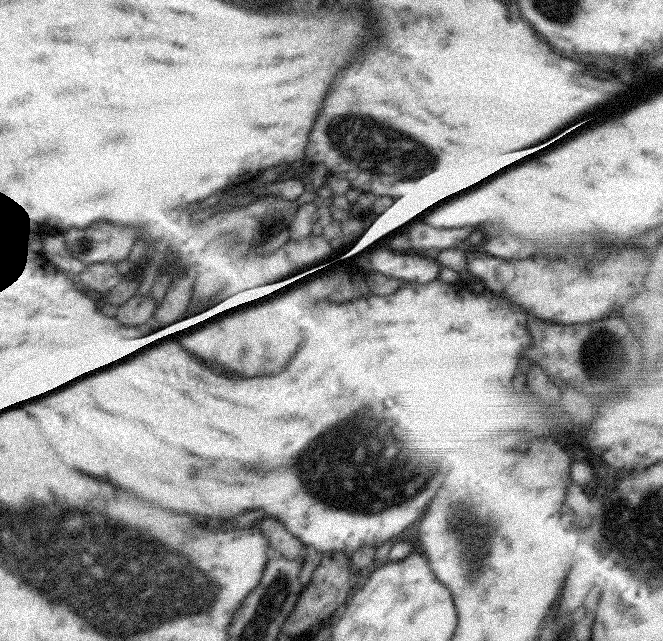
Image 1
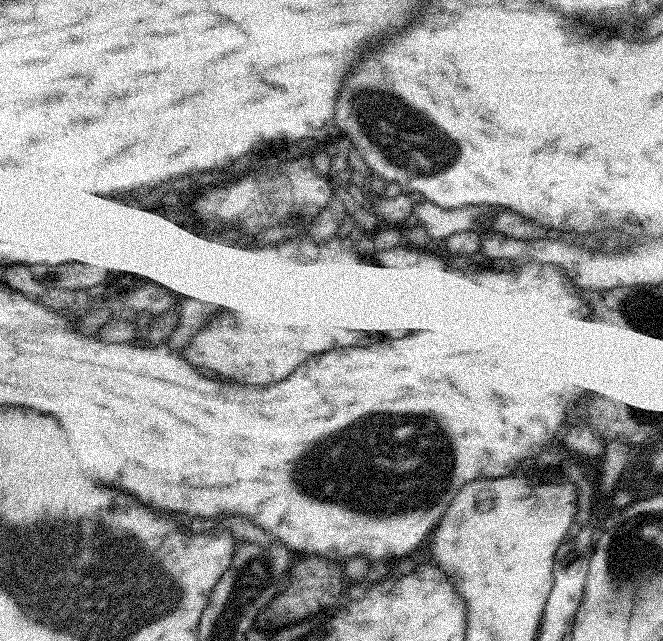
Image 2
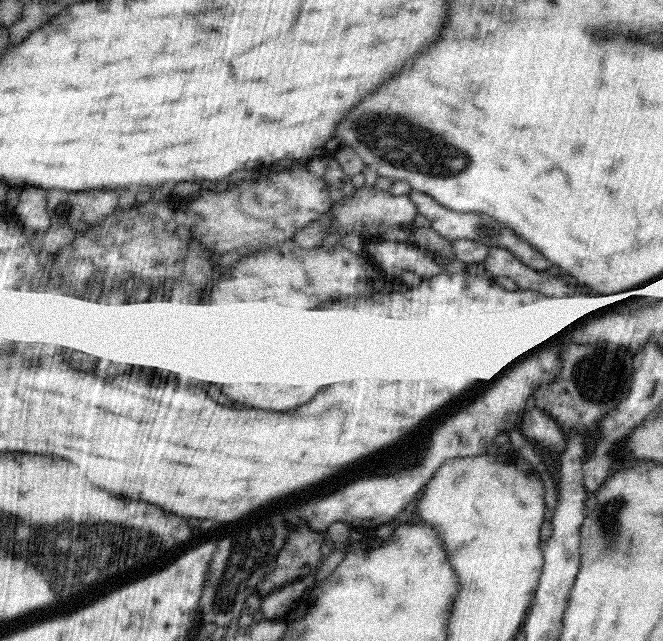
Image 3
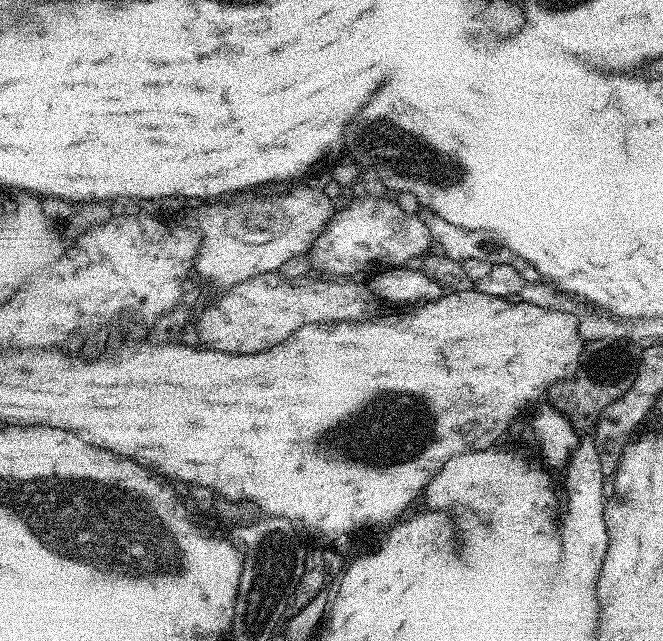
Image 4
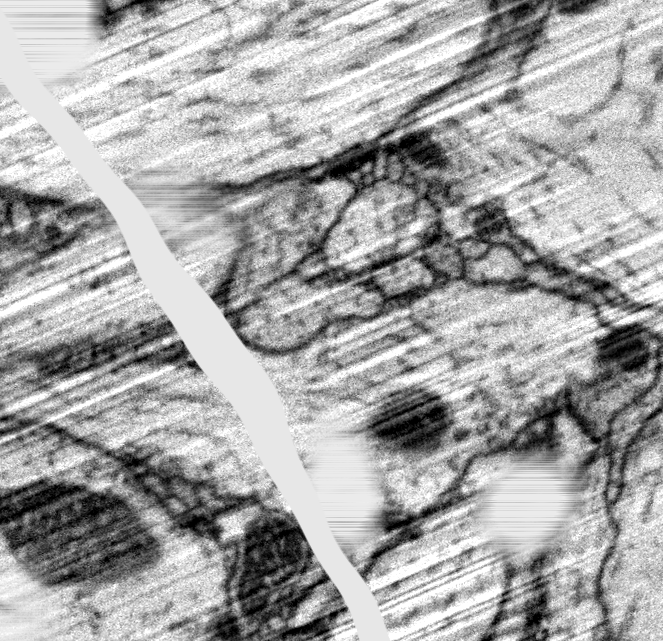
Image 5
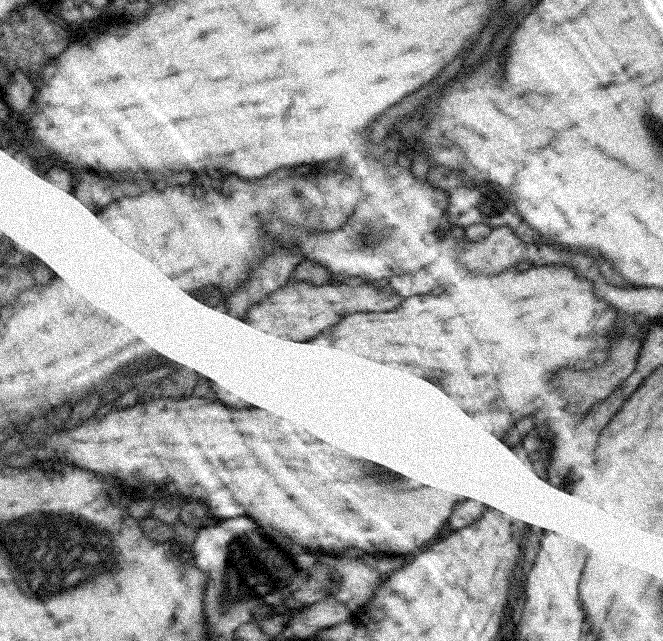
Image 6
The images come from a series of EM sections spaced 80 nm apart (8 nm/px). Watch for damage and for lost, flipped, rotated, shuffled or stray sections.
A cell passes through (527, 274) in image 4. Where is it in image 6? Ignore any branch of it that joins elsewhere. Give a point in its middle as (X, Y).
(485, 205)

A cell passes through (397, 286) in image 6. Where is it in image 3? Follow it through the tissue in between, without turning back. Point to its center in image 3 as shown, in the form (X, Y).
(388, 258)

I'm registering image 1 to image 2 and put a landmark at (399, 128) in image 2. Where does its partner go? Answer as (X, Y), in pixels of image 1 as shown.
(378, 144)

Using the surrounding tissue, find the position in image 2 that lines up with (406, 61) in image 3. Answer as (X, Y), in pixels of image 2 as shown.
(407, 42)

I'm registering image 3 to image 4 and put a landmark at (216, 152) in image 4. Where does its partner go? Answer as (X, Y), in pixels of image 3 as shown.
(226, 132)

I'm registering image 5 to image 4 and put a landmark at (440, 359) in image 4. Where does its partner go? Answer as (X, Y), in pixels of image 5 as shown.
(445, 351)

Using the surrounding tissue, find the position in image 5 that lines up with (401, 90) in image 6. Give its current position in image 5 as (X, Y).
(423, 102)

